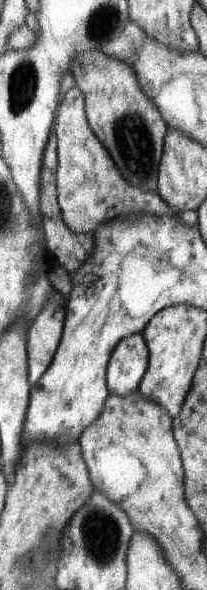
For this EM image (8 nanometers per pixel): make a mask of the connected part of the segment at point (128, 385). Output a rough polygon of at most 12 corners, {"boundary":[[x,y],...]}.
{"boundary":[[142,333],[124,338],[106,370],[109,394],[137,391],[148,370]]}

